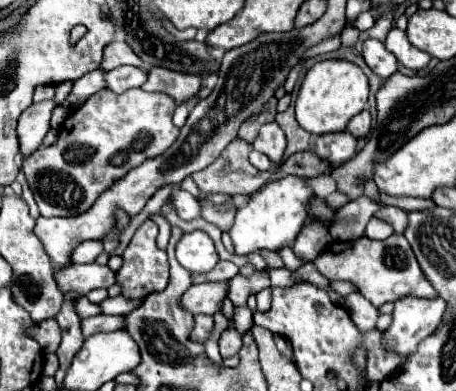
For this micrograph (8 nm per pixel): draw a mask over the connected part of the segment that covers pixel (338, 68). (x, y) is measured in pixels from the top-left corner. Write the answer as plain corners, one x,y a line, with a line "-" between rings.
345,59
319,61
307,71
301,89
297,93
295,99
297,121
305,131
313,135
345,131
351,117
363,111
367,97
369,97
369,81
355,63

